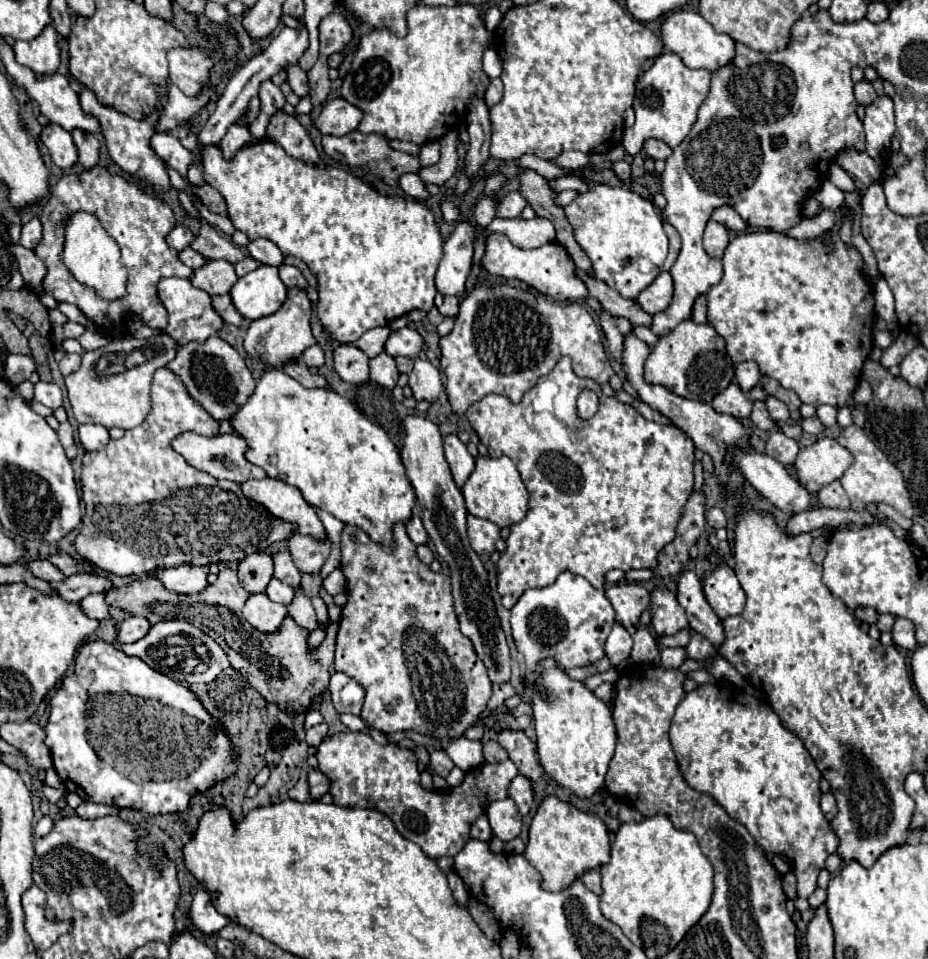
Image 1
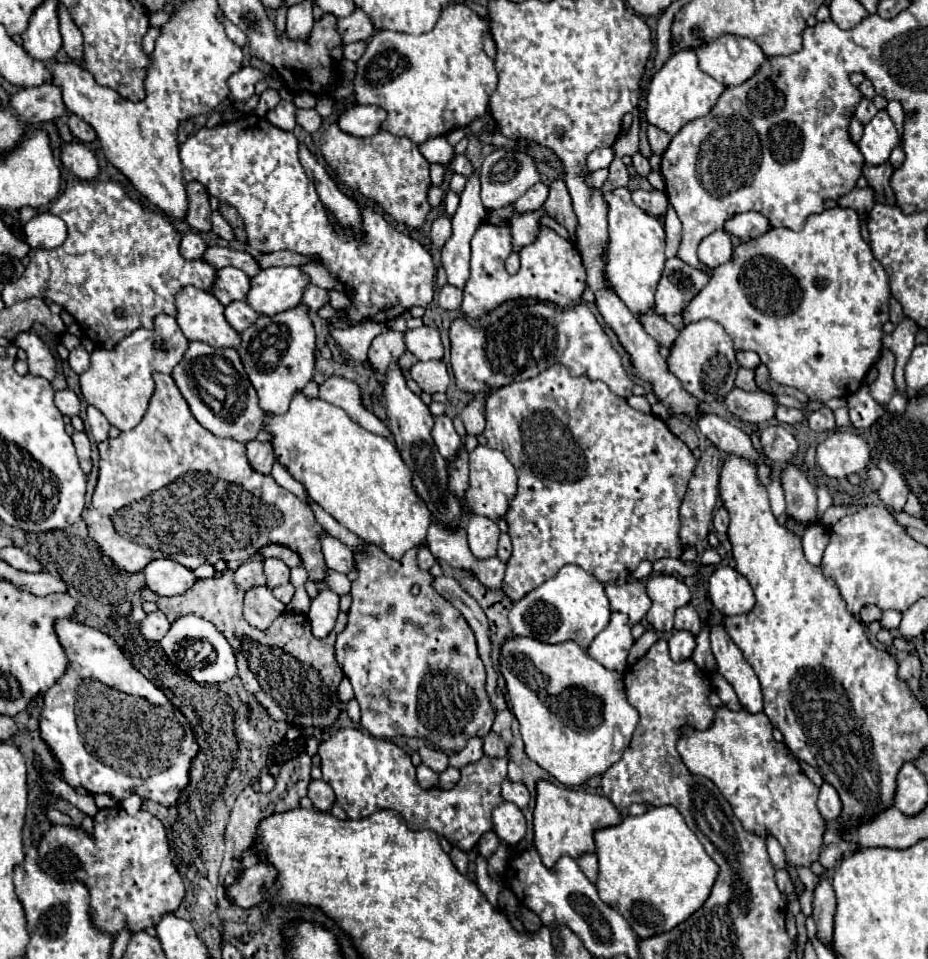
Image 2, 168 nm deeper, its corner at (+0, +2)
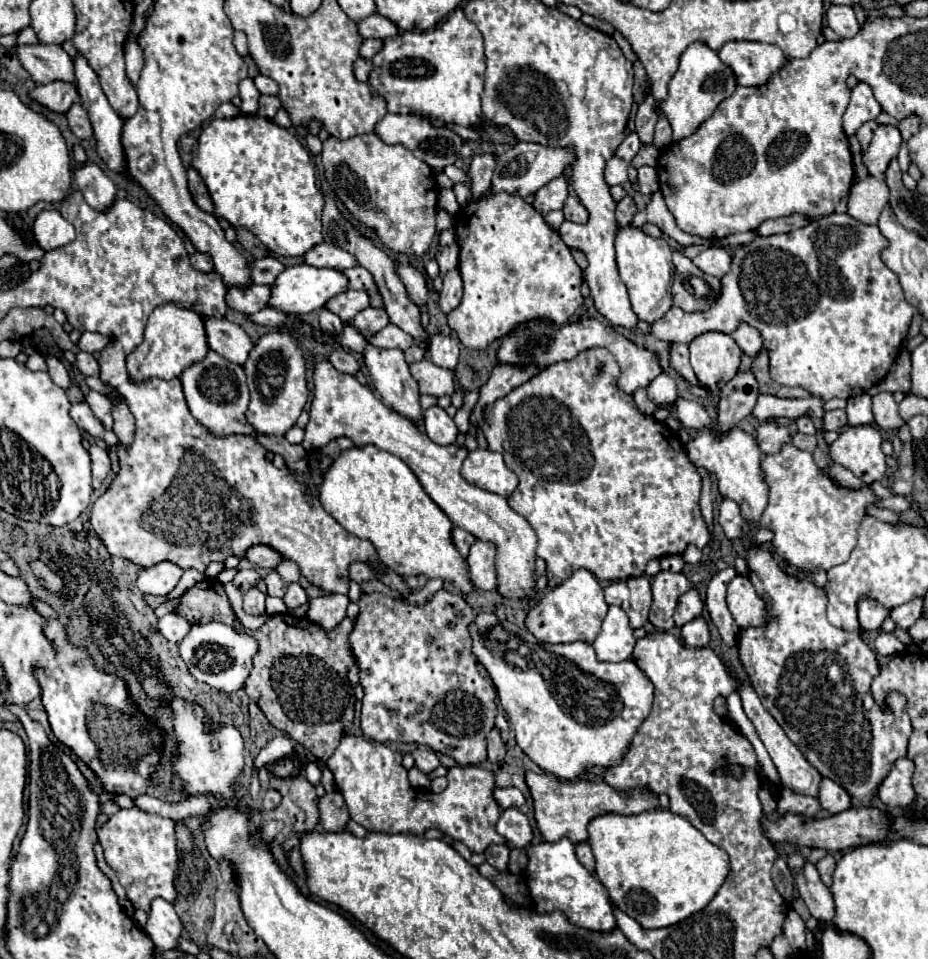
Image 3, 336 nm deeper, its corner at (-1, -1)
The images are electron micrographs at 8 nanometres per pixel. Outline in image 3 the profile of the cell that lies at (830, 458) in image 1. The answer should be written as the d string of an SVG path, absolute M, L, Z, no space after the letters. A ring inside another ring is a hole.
M872 425L846 427L830 445L830 461L850 469L866 485L880 481L886 473L886 455L880 449L882 437Z

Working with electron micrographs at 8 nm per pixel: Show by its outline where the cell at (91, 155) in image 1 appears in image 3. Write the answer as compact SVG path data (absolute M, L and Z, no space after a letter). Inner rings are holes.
M76 101L70 111L66 113L66 119L68 119L68 125L72 129L72 133L78 137L78 139L92 139L94 137L94 131L92 131L92 123L88 119L88 113L86 109L82 107L80 101Z

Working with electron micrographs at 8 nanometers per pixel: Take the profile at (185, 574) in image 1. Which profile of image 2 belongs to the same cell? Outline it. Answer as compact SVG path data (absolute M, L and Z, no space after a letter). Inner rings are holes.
M169 558L163 560L153 560L143 568L145 574L145 584L149 590L157 592L159 596L175 596L183 594L193 586L197 580L193 572Z

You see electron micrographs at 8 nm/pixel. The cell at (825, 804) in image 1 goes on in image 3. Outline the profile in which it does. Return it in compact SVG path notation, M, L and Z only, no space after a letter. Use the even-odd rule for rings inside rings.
M822 779L818 801L822 809L826 809L830 815L840 813L852 805L852 799L848 797L848 793L844 793L844 789L836 785L832 779Z

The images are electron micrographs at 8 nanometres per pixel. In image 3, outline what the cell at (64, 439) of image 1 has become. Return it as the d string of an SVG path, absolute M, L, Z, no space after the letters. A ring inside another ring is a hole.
M90 445L88 453L90 453L90 461L92 461L92 487L98 489L110 471L110 459L108 459L106 449L102 449L98 445Z

